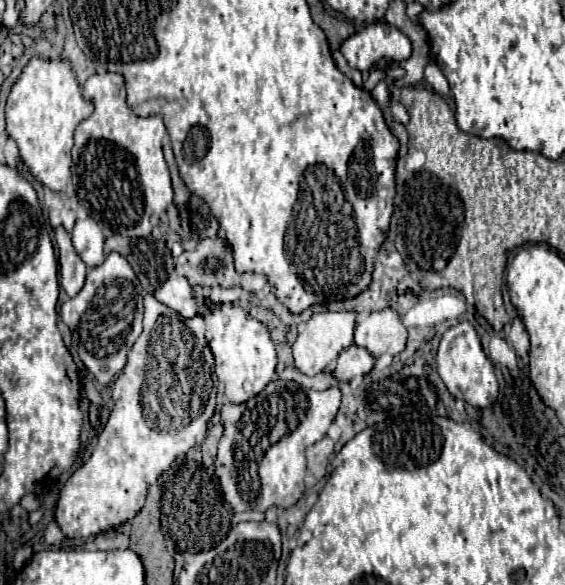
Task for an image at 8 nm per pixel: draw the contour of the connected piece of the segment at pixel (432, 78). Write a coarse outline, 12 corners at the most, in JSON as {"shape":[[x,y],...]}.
{"shape":[[431,61],[425,67],[425,81],[439,93],[449,93],[449,83]]}

